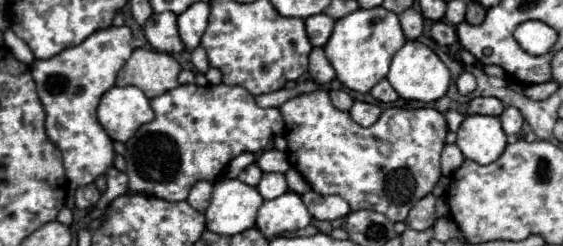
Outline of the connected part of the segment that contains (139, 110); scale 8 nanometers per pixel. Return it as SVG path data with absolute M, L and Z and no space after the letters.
M114 86L110 88L102 100L100 100L100 106L98 106L98 122L102 124L102 128L108 132L108 136L112 140L118 140L118 142L128 142L136 130L148 122L152 122L154 118L154 110L150 108L150 100L144 98L144 94L140 94L140 90L136 90L136 86Z

